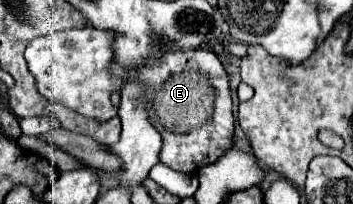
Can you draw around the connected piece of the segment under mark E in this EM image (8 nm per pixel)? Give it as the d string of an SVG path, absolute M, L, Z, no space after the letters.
M204 49L166 51L158 63L150 63L150 67L142 71L142 77L146 81L146 101L152 101L150 121L164 141L160 153L164 165L174 171L196 173L232 147L234 117L230 85L228 75L214 53Z

